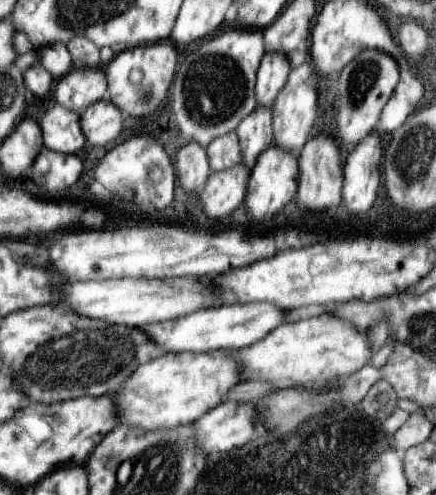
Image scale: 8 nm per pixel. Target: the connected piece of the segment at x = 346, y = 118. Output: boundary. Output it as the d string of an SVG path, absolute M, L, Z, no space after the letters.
M366 49L354 56L338 74L338 95L336 97L336 110L332 136L338 144L338 140L348 146L350 152L364 136L368 136L378 123L382 108L389 104L394 96L399 80L399 70L396 62L378 49Z

